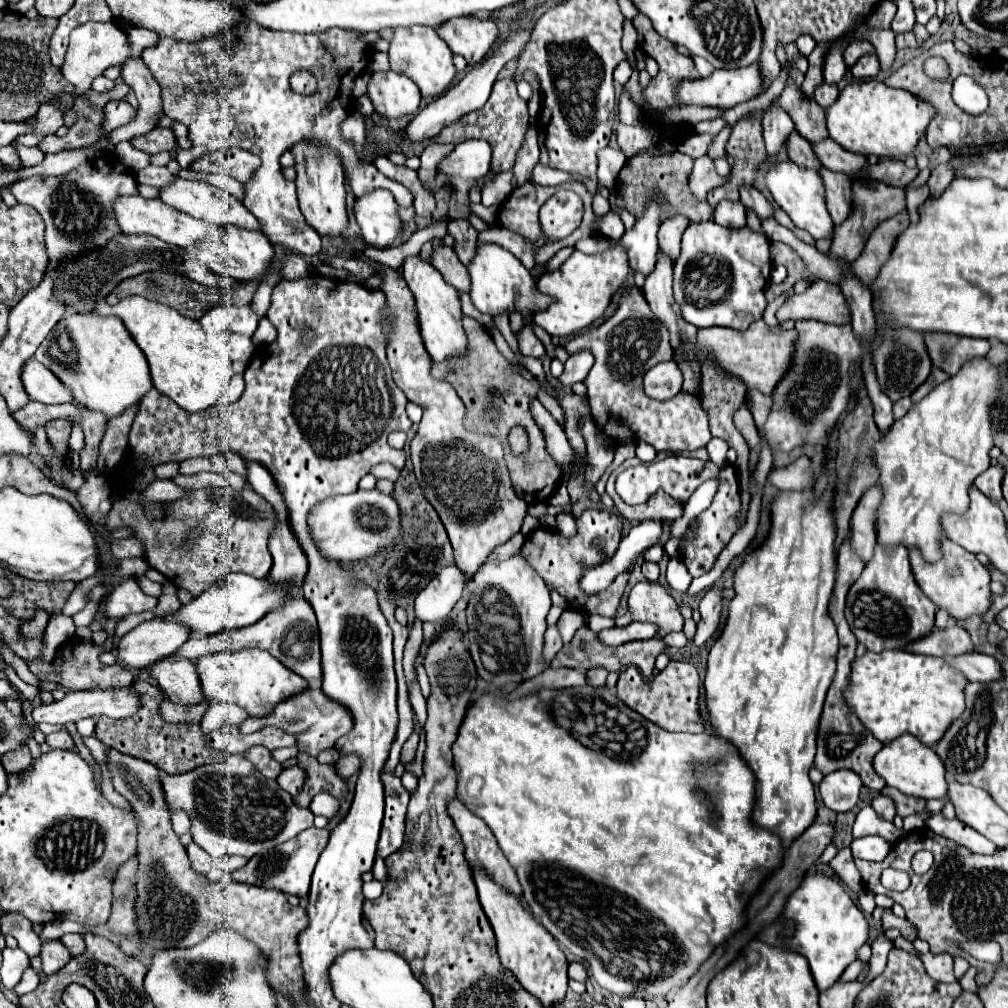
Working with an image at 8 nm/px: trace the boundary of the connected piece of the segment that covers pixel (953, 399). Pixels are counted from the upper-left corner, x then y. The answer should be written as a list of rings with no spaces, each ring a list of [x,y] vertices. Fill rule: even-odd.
[[[976,357],[972,361],[966,361],[964,367],[960,369],[960,373],[956,373],[954,377],[950,377],[948,381],[944,381],[942,385],[938,385],[936,389],[932,389],[932,393],[928,393],[920,403],[914,403],[914,407],[902,417],[898,419],[892,429],[888,431],[886,437],[882,437],[880,445],[876,445],[876,465],[880,465],[880,481],[878,485],[884,485],[884,501],[880,503],[880,513],[878,513],[878,543],[882,543],[884,547],[888,545],[904,545],[904,547],[920,547],[922,555],[926,561],[936,561],[940,559],[940,539],[944,537],[944,531],[940,531],[940,515],[944,511],[954,511],[954,513],[962,513],[964,507],[968,507],[968,487],[972,485],[972,481],[984,473],[990,467],[990,449],[994,447],[994,431],[992,431],[992,409],[996,407],[996,403],[1000,401],[1000,367],[994,365],[990,359],[986,357]]]

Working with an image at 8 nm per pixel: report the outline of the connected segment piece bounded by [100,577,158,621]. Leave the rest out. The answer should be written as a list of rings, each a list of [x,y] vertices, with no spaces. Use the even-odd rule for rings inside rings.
[[[134,577],[126,579],[122,585],[114,587],[112,593],[106,599],[102,599],[102,603],[100,603],[100,607],[104,609],[104,615],[108,619],[116,619],[116,621],[128,617],[130,613],[154,611],[156,605],[158,605],[158,599],[142,593],[142,589],[138,587]]]

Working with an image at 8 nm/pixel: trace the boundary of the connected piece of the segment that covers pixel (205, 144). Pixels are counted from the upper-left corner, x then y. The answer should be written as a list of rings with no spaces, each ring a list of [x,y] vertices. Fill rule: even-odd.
[[[254,21],[252,25],[240,23],[234,33],[240,35],[236,55],[226,51],[224,37],[202,41],[174,41],[170,37],[160,37],[154,47],[148,47],[142,53],[144,63],[162,87],[164,113],[170,119],[184,123],[190,131],[188,137],[192,147],[180,149],[176,157],[182,169],[188,169],[194,159],[216,149],[240,147],[256,153],[262,159],[262,165],[256,171],[256,177],[246,185],[244,203],[258,219],[260,231],[272,245],[280,245],[286,251],[304,257],[314,257],[322,249],[322,239],[304,221],[304,215],[298,209],[296,183],[284,177],[280,165],[282,153],[300,141],[312,141],[318,147],[336,149],[354,195],[384,187],[392,191],[398,205],[412,205],[412,193],[404,185],[388,179],[372,163],[356,157],[348,141],[340,141],[340,117],[346,117],[354,105],[352,85],[358,73],[366,69],[370,51],[370,45],[358,41],[360,33],[330,29],[328,33],[300,35],[268,31]],[[296,69],[308,69],[316,75],[318,91],[314,97],[304,97],[290,89],[288,77]],[[230,73],[236,73],[240,83],[236,89],[226,91],[224,83]]]

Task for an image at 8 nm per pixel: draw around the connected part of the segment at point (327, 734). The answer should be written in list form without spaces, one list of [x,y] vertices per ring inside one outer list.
[[[304,689],[302,693],[296,693],[294,697],[288,697],[280,701],[272,713],[274,725],[280,725],[282,729],[288,729],[290,733],[296,733],[298,749],[306,751],[308,755],[318,755],[324,749],[330,749],[336,745],[340,737],[344,737],[354,727],[354,717],[348,707],[344,707],[338,701],[332,701],[322,689]]]

